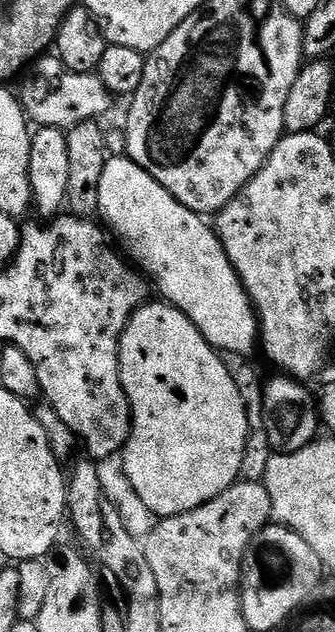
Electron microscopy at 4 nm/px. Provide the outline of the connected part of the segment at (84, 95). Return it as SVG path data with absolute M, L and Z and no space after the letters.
M46 53L36 60L24 72L20 83L21 106L37 127L68 129L80 123L97 121L102 118L100 115L107 114L109 106L115 103L114 96L109 94L100 75L68 71L53 53Z

